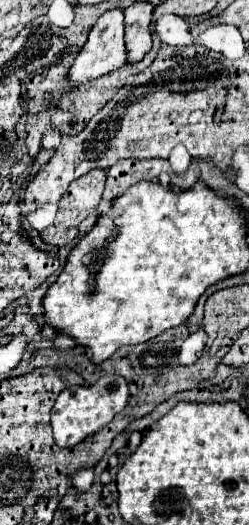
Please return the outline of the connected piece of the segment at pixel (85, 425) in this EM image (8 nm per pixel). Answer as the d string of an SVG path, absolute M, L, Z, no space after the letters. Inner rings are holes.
M105 375L99 379L99 383L91 387L71 387L61 391L51 411L51 427L53 427L55 443L59 447L73 447L81 443L85 437L105 427L119 411L123 411L127 399L129 399L127 381L119 375Z

